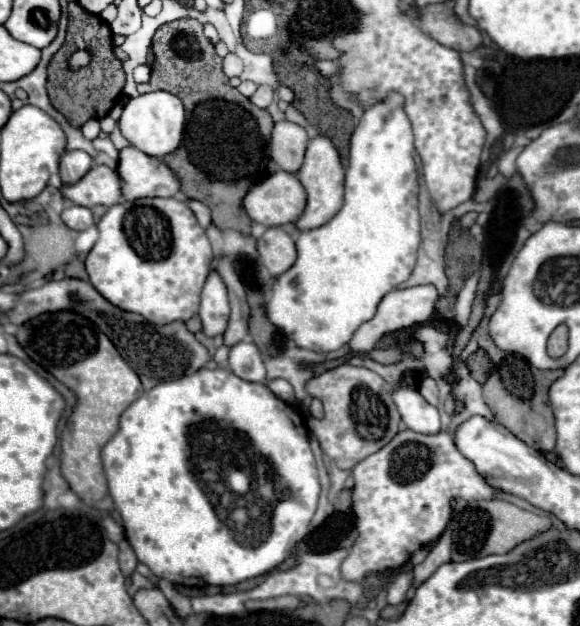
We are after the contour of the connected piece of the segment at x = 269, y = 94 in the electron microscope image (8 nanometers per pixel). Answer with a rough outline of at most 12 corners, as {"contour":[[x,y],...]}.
{"contour":[[259,85],[251,97],[257,107],[265,109],[273,101],[271,85]]}

